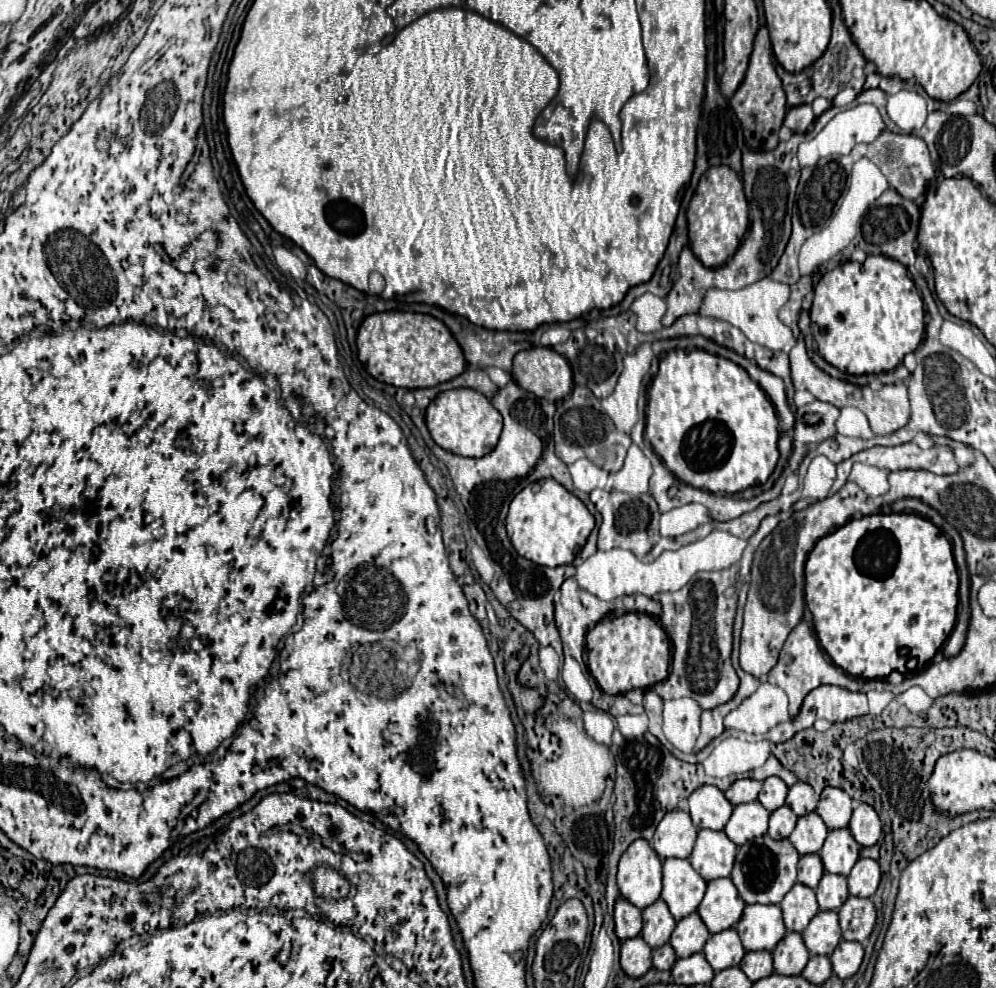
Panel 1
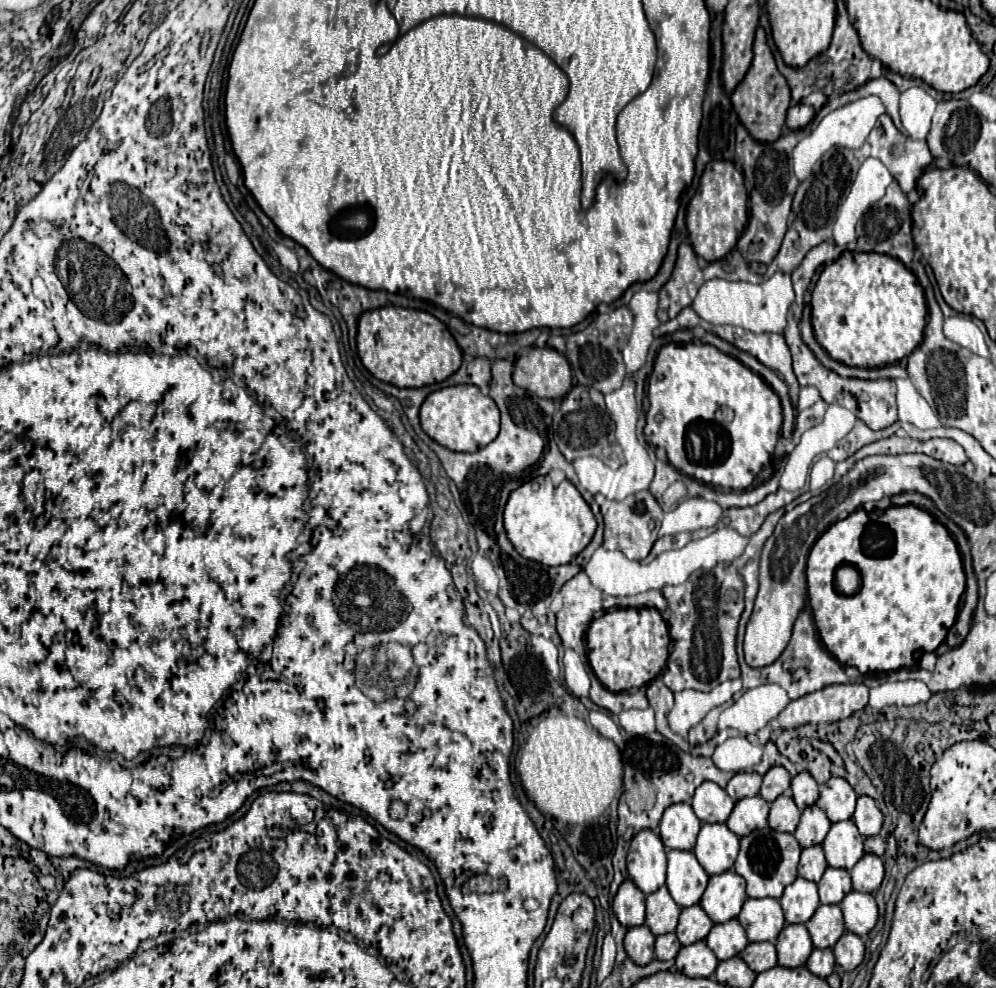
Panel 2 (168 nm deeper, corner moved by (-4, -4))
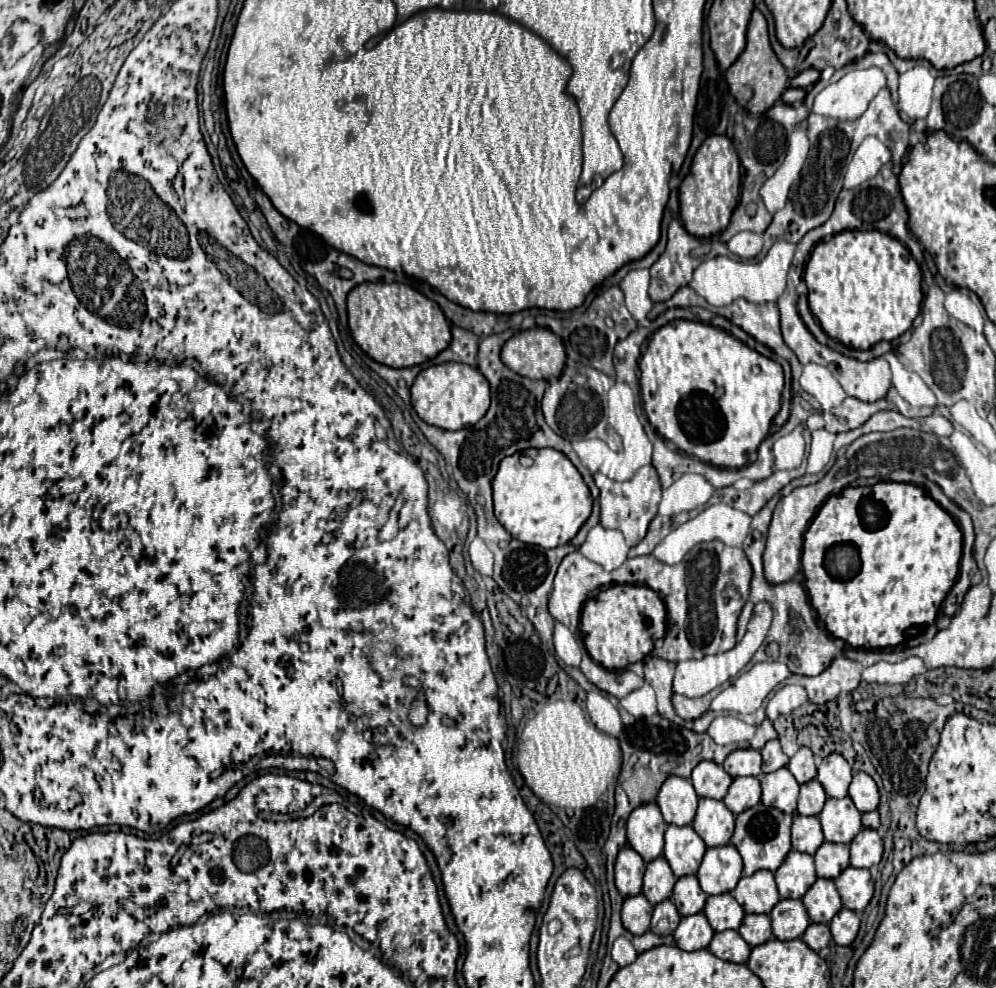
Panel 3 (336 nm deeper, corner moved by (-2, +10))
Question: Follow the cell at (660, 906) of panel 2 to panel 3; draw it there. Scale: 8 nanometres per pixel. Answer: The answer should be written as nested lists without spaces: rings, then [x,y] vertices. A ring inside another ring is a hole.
[[[660,856],[646,866],[642,894],[646,896],[646,900],[652,906],[656,906],[672,896],[674,884],[676,884],[676,878],[674,878],[670,866],[666,866],[666,860]]]

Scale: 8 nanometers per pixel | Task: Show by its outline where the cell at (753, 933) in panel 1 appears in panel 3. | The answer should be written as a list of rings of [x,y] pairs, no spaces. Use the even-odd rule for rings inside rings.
[[[758,870],[758,874],[742,876],[732,896],[744,908],[746,914],[770,914],[780,902],[780,894],[774,882],[774,874],[768,870]]]

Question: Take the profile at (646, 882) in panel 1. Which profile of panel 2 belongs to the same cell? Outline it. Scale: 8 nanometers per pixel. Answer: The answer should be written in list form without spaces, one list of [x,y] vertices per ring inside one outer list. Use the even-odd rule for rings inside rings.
[[[646,828],[632,838],[628,876],[644,894],[652,894],[666,882],[666,850],[658,832]]]

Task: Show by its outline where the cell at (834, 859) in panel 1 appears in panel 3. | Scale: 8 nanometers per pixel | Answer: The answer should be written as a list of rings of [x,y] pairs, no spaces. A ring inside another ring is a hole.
[[[828,798],[822,814],[818,816],[822,824],[822,832],[826,842],[834,844],[850,844],[858,832],[862,830],[858,810],[854,810],[854,802],[850,798]]]

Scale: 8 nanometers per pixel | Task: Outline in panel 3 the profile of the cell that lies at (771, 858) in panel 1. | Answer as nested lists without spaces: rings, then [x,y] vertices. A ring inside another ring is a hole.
[[[762,804],[736,816],[736,830],[732,836],[732,844],[736,846],[736,850],[740,852],[740,856],[744,860],[746,876],[752,876],[758,870],[776,872],[784,864],[788,852],[792,850],[792,844],[790,844],[792,820],[794,820],[794,816],[782,814],[780,810],[774,810],[774,808],[766,808]]]

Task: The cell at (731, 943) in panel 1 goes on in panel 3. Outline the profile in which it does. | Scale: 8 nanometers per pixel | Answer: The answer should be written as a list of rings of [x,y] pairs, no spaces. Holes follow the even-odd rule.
[[[718,894],[718,896],[708,896],[704,914],[716,932],[724,930],[738,930],[744,918],[742,906],[734,900],[732,894]]]

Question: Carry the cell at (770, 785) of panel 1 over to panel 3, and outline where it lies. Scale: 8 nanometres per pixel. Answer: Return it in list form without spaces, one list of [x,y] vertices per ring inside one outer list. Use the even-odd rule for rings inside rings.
[[[778,740],[768,742],[760,752],[762,752],[762,774],[776,772],[788,764],[788,756],[782,754]]]

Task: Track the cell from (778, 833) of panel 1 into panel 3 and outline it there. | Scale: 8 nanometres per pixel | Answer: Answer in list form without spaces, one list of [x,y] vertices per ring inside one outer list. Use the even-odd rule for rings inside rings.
[[[782,768],[774,774],[762,776],[762,804],[770,808],[778,808],[784,814],[796,812],[798,800],[798,782],[790,774],[790,770]]]

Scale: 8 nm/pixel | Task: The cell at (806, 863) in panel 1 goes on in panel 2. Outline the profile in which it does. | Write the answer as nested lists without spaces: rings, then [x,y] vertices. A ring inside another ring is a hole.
[[[820,844],[812,846],[812,848],[804,848],[802,856],[800,856],[800,864],[798,864],[798,874],[806,880],[818,882],[824,874],[824,870],[828,868],[828,862],[824,858],[824,850]]]

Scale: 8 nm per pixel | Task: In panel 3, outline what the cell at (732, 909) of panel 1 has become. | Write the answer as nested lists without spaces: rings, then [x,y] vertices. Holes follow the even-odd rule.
[[[732,844],[708,848],[696,876],[700,888],[710,896],[732,892],[742,878],[742,858]]]

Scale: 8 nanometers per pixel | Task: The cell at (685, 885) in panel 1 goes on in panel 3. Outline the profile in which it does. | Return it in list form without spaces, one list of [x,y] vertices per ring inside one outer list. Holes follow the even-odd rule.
[[[668,826],[664,858],[668,860],[676,878],[696,874],[704,852],[706,844],[692,826]]]

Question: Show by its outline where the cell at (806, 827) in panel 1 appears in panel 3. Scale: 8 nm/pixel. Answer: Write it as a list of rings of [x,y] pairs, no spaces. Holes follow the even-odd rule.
[[[810,780],[800,786],[798,814],[800,816],[818,816],[826,804],[826,792],[818,780]]]

